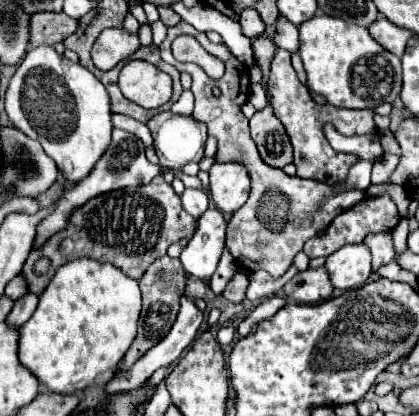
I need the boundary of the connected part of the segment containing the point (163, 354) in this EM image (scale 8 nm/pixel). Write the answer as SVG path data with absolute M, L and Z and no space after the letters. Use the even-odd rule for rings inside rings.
M182 295L182 299L180 299L180 313L178 313L178 319L176 319L176 323L174 323L174 329L170 329L170 333L168 333L158 345L154 345L154 349L150 349L140 361L136 361L130 371L116 375L114 381L108 381L108 387L106 387L106 389L108 389L110 393L120 393L120 391L136 389L136 387L140 387L144 381L148 381L158 367L176 363L178 357L182 355L182 351L194 341L194 337L196 337L196 333L198 333L198 329L200 329L200 325L202 325L202 319L204 319L204 315L202 315L202 311L194 305L194 299L190 299L188 295Z

